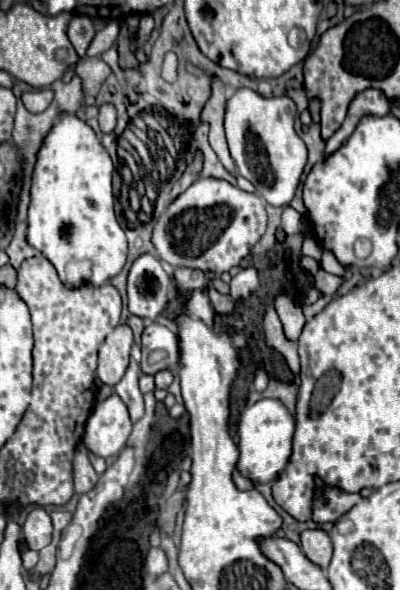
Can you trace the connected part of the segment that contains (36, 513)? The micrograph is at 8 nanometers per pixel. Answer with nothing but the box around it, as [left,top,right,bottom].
[23,508,51,550]

